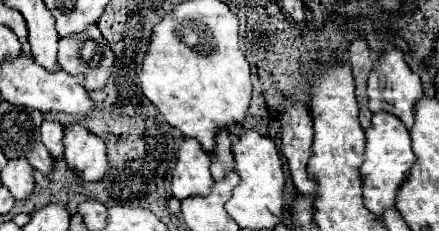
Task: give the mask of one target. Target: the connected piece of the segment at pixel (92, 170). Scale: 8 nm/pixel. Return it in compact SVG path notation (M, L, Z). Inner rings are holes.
M82 124L64 128L64 158L70 170L88 182L104 178L110 166L104 142Z

